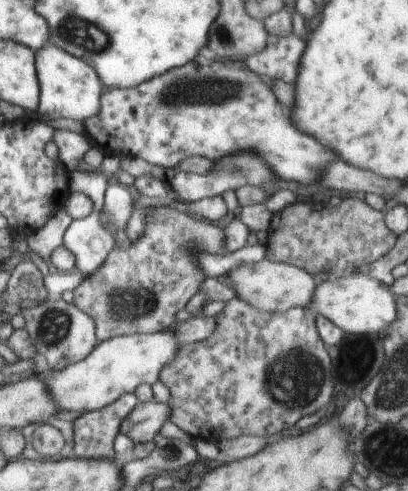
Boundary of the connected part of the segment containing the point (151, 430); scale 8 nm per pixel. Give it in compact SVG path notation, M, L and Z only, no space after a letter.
M153 400L151 403L140 403L130 417L123 420L120 432L137 444L156 441L160 435L160 429L167 420L170 420L171 414L172 408L169 402L156 403Z

